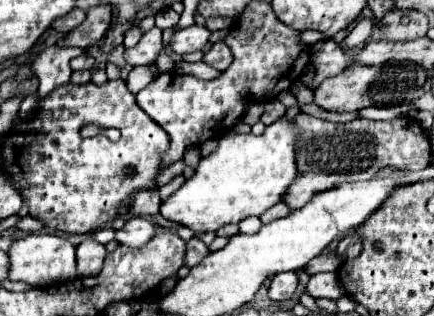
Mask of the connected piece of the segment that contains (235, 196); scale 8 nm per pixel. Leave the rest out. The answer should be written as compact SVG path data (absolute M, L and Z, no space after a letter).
M286 115L266 127L262 135L224 135L214 153L204 157L196 173L160 205L162 217L182 223L196 233L216 231L228 223L240 223L250 215L262 215L284 199L286 189L298 177L296 167L298 127Z

